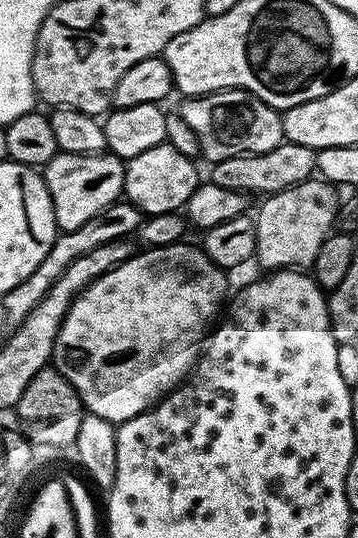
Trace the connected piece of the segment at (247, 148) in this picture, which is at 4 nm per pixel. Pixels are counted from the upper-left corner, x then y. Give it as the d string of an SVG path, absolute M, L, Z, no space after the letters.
M221 89L202 97L185 97L182 102L180 115L191 131L195 131L195 139L199 139L201 148L200 156L206 157L209 163L248 153L266 153L285 141L282 114L245 89Z

